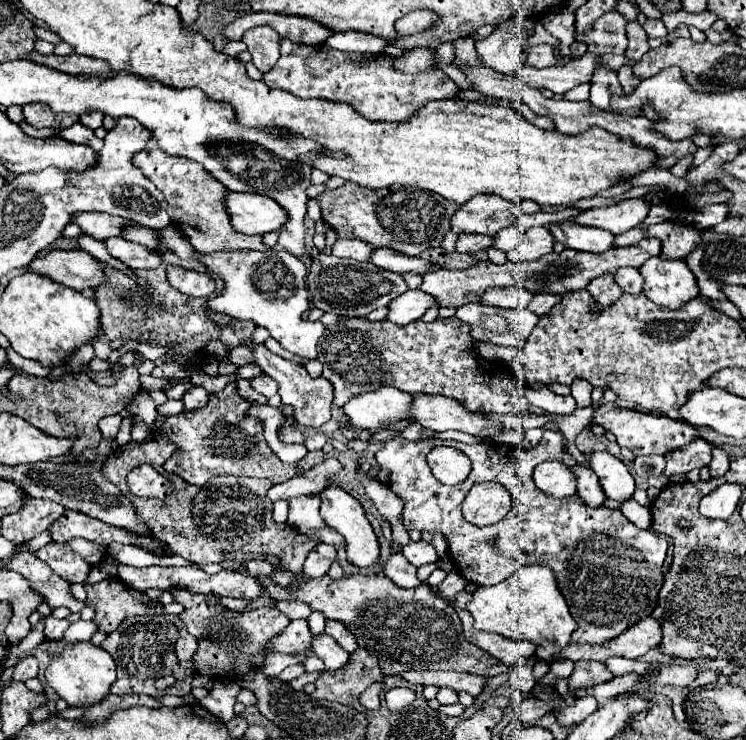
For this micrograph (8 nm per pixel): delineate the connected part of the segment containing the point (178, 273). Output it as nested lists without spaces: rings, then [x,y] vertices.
[[[168,268],[168,282],[186,296],[210,296],[216,288],[208,274],[200,274],[184,268]]]

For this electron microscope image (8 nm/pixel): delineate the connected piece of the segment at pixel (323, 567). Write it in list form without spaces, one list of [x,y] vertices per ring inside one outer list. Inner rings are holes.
[[[318,544],[318,548],[314,548],[304,562],[304,570],[302,570],[304,580],[324,576],[334,560],[336,560],[336,548],[332,544]]]

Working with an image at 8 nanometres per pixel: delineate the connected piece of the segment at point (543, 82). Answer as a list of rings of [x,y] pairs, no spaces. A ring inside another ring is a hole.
[[[586,52],[584,56],[566,62],[564,66],[552,66],[552,68],[528,68],[528,70],[516,70],[514,76],[526,82],[532,88],[548,88],[554,94],[566,94],[578,84],[590,82],[592,74],[596,68],[604,66],[610,70],[620,70],[626,64],[636,64],[636,60],[616,54],[606,54],[606,56],[594,56],[592,52]]]

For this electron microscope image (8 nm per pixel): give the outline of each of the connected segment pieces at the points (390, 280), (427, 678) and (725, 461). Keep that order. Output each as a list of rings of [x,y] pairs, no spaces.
[[[318,254],[312,260],[306,288],[310,292],[312,306],[316,306],[324,312],[334,312],[334,314],[346,316],[346,318],[354,318],[354,316],[362,318],[376,308],[388,306],[390,300],[394,300],[396,296],[400,296],[408,290],[408,286],[400,274],[382,270],[382,268],[374,266],[372,262],[346,260],[346,258],[336,258],[332,254]]]
[[[425,670],[400,672],[396,676],[402,676],[410,684],[422,684],[422,686],[448,686],[456,692],[468,692],[472,696],[478,696],[482,692],[482,684],[486,678],[474,676],[474,674],[460,674],[454,671]]]
[[[714,448],[712,450],[712,462],[710,462],[710,474],[712,478],[724,476],[730,468],[730,456],[722,450],[722,448]]]

